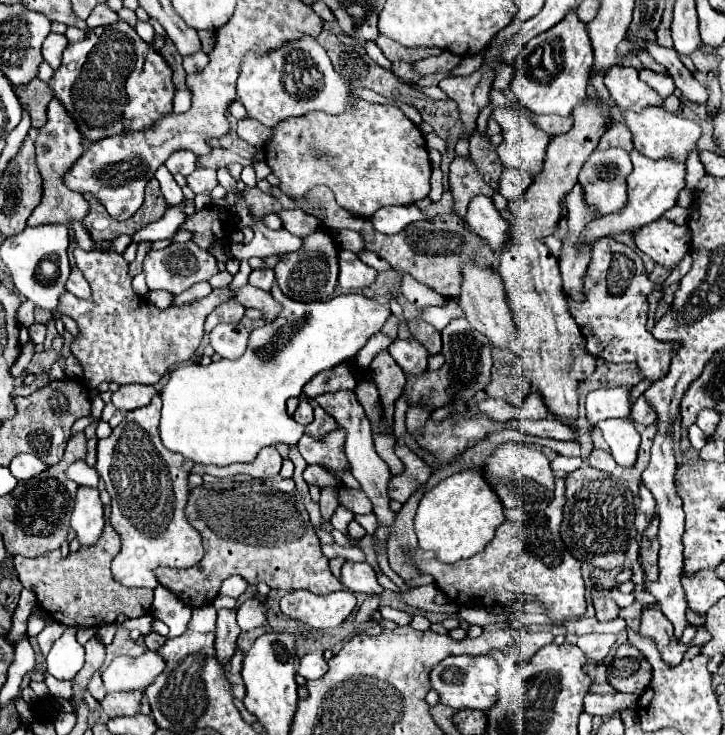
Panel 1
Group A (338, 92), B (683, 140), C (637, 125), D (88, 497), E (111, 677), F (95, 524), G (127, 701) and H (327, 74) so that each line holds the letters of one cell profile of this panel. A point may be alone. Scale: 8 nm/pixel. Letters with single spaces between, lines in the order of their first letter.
A H
B C
D F
E
G

